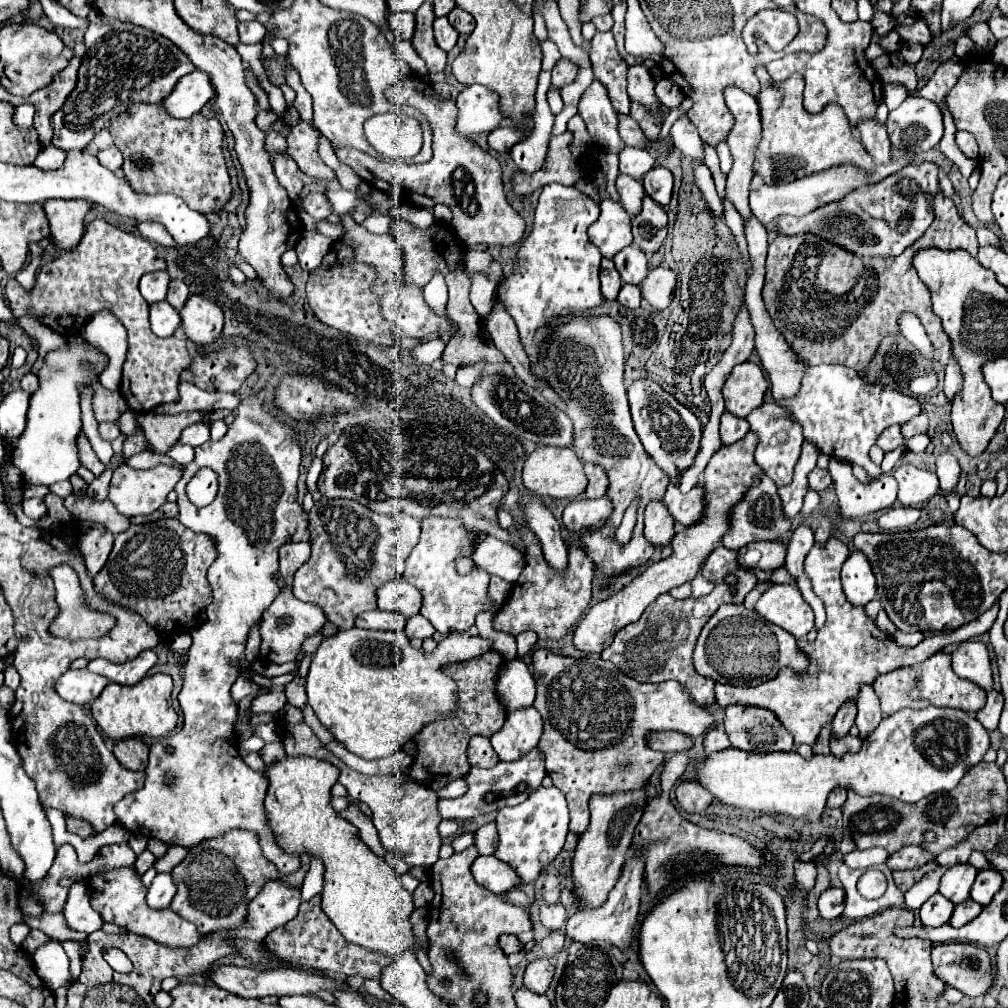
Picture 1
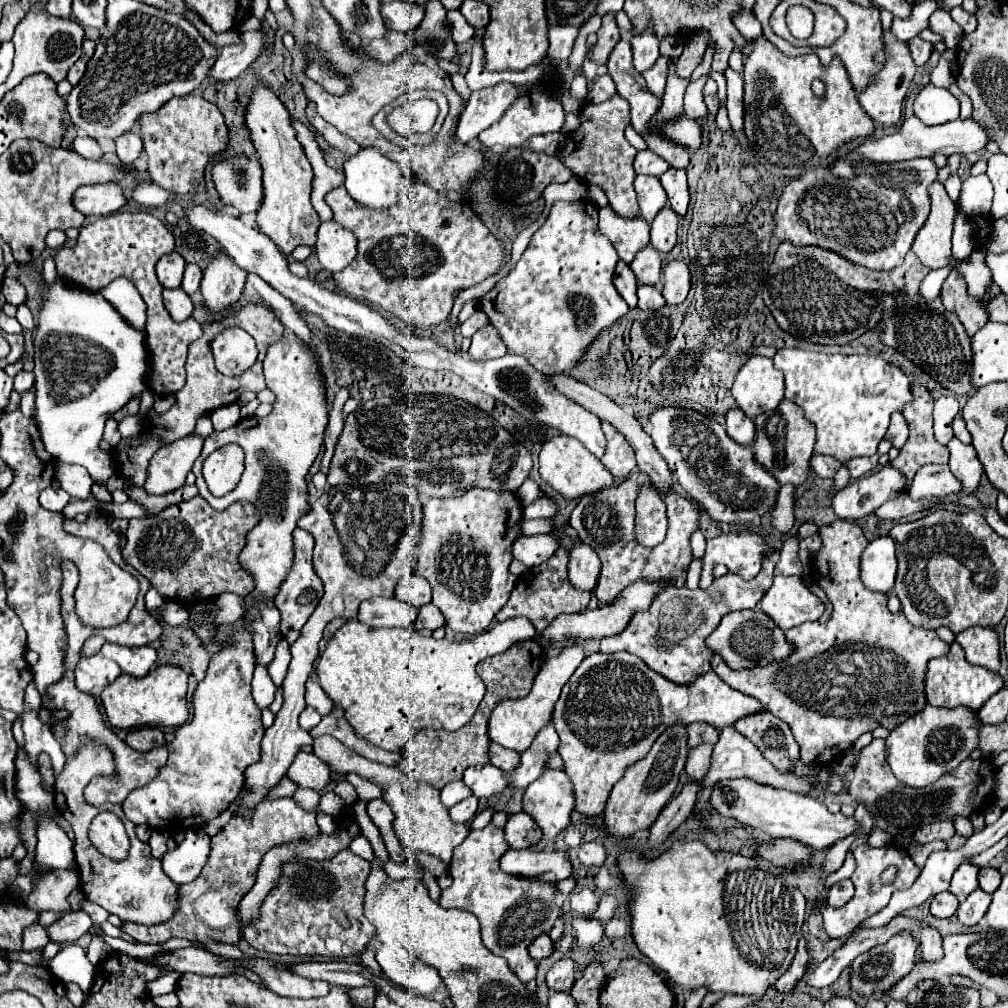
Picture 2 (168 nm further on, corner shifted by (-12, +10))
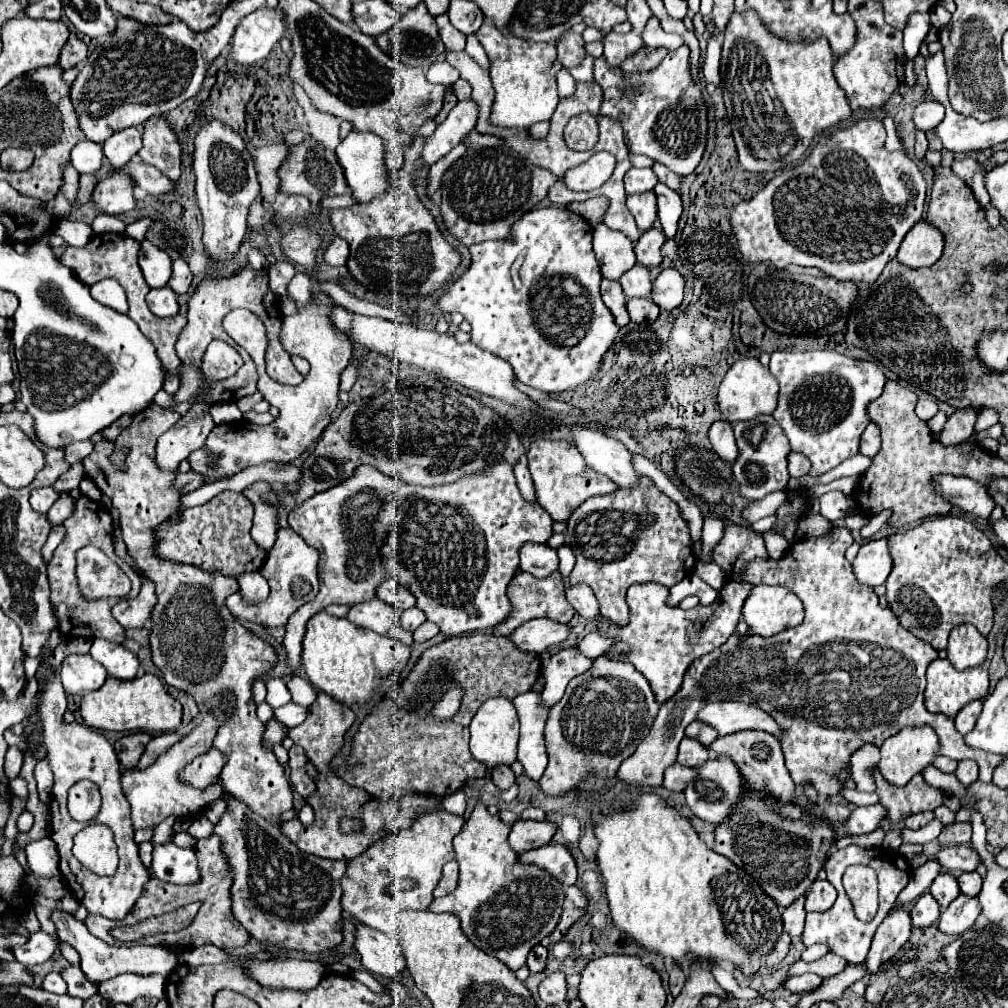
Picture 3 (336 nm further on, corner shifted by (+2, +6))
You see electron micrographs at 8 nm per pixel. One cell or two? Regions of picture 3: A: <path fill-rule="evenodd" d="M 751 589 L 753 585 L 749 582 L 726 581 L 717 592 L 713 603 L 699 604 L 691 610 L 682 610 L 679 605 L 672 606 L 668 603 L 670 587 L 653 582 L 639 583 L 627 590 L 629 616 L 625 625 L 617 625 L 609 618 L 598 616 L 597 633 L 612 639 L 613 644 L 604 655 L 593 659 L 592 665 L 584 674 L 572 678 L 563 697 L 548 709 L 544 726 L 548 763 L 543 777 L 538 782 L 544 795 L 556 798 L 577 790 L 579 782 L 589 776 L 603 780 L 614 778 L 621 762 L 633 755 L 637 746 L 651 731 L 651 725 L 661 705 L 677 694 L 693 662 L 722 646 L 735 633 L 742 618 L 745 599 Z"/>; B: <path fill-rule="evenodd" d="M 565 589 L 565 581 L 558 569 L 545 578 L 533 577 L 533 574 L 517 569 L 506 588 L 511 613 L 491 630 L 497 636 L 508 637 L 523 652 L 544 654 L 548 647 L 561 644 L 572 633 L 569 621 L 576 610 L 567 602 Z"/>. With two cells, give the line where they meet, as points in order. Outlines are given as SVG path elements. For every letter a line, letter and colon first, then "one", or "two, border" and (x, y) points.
A: two, border (603, 656), (629, 662), (650, 685), (655, 698), (661, 704)
B: two, border (568, 623), (561, 623), (543, 616), (536, 617), (525, 621), (508, 637)

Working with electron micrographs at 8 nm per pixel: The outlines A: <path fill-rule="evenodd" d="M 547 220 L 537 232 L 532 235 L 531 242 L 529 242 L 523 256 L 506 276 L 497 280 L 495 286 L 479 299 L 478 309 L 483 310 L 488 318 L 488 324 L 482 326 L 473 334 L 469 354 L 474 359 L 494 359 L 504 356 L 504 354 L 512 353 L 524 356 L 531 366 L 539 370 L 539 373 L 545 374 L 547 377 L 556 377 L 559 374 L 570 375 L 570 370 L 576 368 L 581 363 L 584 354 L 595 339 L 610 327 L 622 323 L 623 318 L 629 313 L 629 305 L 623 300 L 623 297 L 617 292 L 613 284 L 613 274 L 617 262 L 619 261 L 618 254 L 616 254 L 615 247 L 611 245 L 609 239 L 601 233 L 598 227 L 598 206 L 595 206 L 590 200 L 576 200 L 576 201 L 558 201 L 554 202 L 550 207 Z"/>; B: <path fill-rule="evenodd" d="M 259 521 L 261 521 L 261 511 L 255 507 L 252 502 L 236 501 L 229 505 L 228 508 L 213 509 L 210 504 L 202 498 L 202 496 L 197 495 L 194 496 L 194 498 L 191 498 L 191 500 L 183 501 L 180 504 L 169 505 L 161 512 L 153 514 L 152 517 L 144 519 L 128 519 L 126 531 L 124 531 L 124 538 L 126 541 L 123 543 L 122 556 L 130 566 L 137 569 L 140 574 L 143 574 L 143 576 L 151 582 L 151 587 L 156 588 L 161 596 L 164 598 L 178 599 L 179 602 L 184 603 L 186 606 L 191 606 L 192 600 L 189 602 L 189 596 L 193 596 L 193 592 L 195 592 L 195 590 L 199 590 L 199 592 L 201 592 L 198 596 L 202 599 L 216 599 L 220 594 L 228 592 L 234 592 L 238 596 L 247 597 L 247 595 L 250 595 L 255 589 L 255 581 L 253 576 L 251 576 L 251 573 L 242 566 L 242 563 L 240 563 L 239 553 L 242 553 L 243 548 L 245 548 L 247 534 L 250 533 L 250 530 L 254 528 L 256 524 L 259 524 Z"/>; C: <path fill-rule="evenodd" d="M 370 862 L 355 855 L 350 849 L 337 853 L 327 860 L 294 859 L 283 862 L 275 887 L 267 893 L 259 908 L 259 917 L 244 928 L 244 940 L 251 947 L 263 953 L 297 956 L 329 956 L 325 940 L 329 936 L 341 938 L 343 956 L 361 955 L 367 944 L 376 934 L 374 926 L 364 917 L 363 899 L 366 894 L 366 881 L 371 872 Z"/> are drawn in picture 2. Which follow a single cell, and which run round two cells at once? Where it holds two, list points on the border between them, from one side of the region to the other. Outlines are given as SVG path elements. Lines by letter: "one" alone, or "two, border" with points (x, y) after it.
A: two, border (488, 324), (490, 323), (494, 327), (499, 340), (509, 351)
B: one
C: one

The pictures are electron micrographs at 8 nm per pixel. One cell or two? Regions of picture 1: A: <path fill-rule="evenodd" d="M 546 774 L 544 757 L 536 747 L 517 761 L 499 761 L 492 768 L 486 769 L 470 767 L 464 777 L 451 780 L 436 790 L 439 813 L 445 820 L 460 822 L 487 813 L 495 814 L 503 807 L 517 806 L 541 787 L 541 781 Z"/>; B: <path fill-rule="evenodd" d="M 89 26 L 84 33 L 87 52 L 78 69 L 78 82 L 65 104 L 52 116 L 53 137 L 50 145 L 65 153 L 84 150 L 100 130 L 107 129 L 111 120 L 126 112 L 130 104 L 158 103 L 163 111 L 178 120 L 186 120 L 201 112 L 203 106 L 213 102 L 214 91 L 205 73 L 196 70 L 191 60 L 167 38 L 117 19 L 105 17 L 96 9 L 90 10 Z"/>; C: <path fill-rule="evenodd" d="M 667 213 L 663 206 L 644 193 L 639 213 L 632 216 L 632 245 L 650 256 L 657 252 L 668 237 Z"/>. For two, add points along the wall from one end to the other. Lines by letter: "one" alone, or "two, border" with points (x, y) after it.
A: two, border (464, 777), (467, 789), (461, 795), (438, 800)
B: two, border (195, 70), (184, 74), (171, 90), (157, 102)
C: one

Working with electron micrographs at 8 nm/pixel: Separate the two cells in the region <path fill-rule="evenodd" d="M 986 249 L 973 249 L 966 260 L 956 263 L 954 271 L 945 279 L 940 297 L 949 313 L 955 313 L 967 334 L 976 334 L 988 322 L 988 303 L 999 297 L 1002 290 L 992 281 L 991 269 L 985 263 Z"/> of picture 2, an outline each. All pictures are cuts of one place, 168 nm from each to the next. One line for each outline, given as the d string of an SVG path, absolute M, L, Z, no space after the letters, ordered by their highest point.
M973 249L966 260L956 263L954 271L961 272L967 281L968 294L975 298L982 298L987 286L992 281L991 269L985 263L986 249Z
M952 271L945 279L940 297L949 313L955 313L962 322L967 334L976 334L982 325L988 322L988 303L999 297L1002 290L990 281L987 291L982 298L975 298L968 294L967 281L959 271Z

